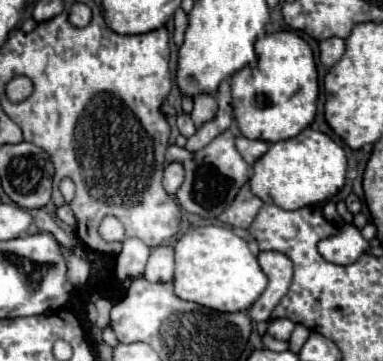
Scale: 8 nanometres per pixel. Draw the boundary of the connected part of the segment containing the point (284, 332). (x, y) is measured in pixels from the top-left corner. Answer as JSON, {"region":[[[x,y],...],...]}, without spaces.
{"region":[[[279,318],[279,320],[269,322],[269,330],[267,330],[267,334],[271,334],[271,336],[277,338],[277,340],[289,340],[293,328],[295,328],[295,324],[293,324],[291,320],[287,320],[287,318]]]}

